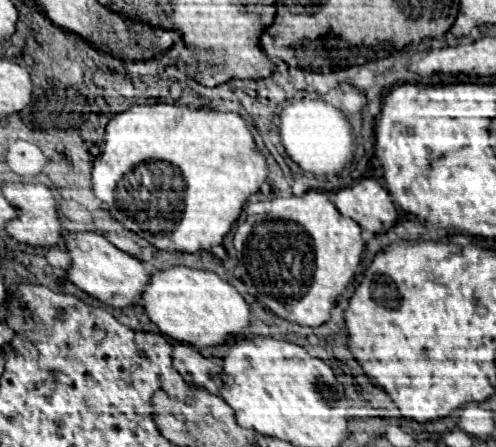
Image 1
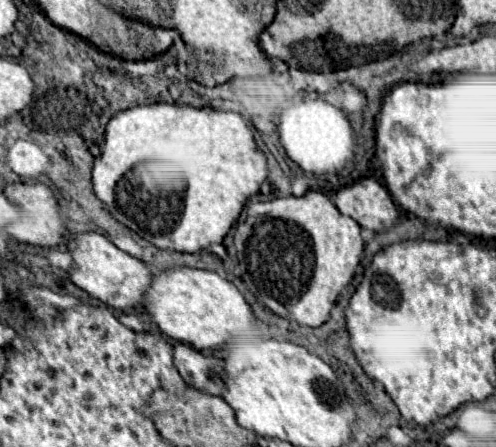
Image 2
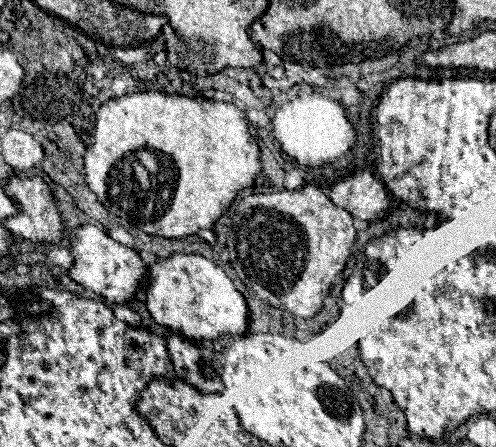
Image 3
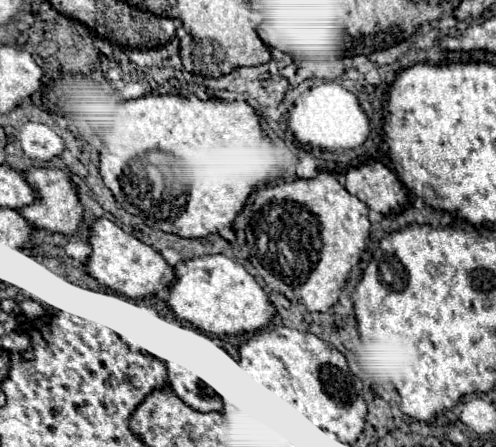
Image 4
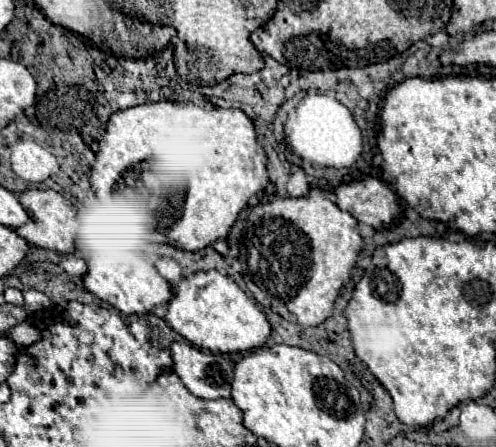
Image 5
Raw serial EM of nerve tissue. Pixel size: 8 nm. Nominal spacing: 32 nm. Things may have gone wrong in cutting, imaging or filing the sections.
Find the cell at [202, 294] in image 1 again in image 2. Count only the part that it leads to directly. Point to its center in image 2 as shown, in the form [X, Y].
[196, 305]

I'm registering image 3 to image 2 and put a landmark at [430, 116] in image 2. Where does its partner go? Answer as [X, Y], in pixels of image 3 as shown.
[426, 111]

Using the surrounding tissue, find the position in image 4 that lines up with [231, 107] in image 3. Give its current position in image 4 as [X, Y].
[243, 106]

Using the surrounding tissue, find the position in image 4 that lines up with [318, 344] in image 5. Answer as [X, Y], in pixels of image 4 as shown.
[325, 330]

